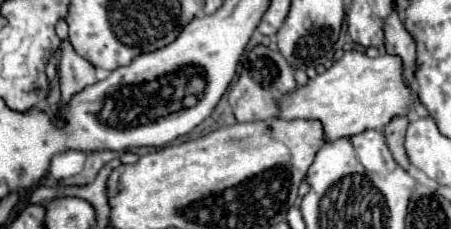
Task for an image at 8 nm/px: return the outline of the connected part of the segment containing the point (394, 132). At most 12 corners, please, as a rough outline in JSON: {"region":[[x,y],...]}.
{"region":[[408,115],[394,117],[382,131],[394,159],[410,169],[404,149]]}

